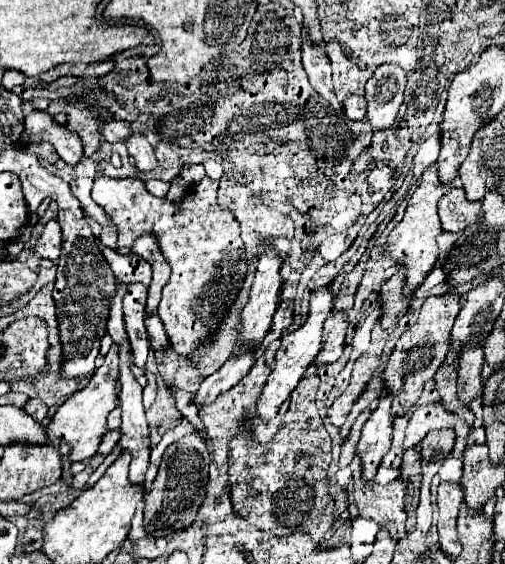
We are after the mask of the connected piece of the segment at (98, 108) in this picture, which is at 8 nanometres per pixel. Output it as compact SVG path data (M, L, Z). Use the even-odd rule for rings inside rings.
M72 97L72 99L56 99L46 109L50 115L66 113L66 127L76 131L84 145L84 155L98 153L100 149L100 121L112 121L112 113L104 109L98 101L90 101L88 97Z

